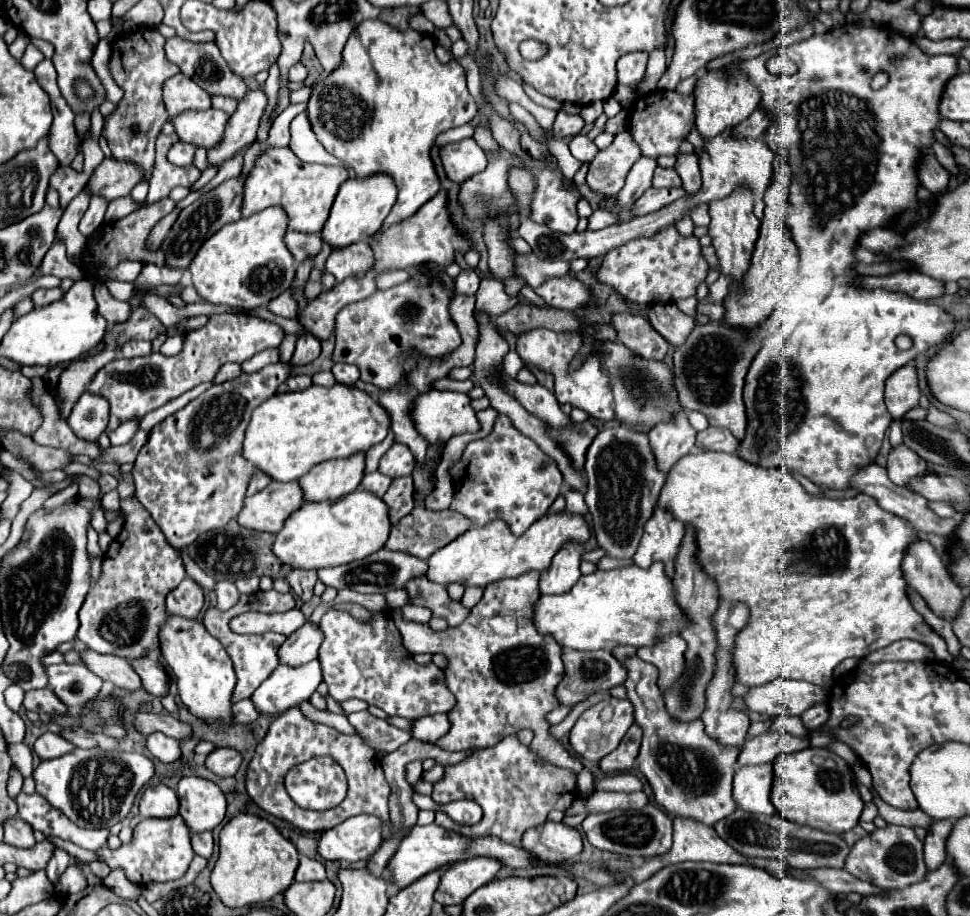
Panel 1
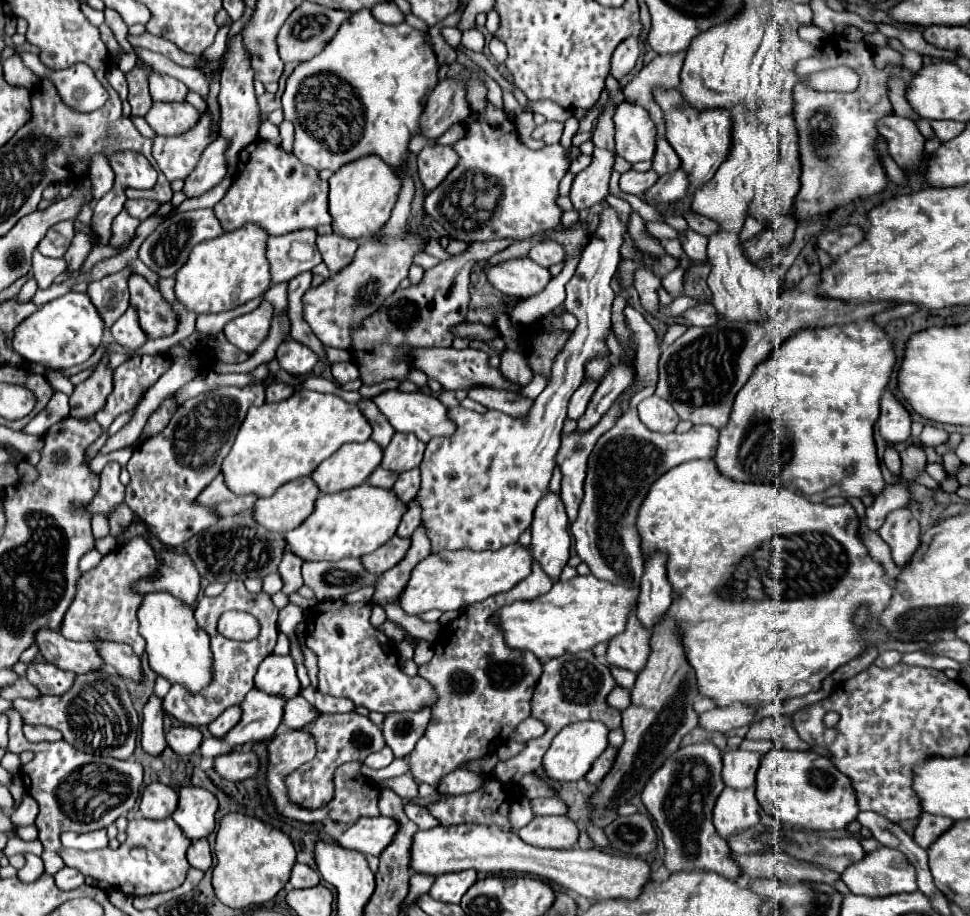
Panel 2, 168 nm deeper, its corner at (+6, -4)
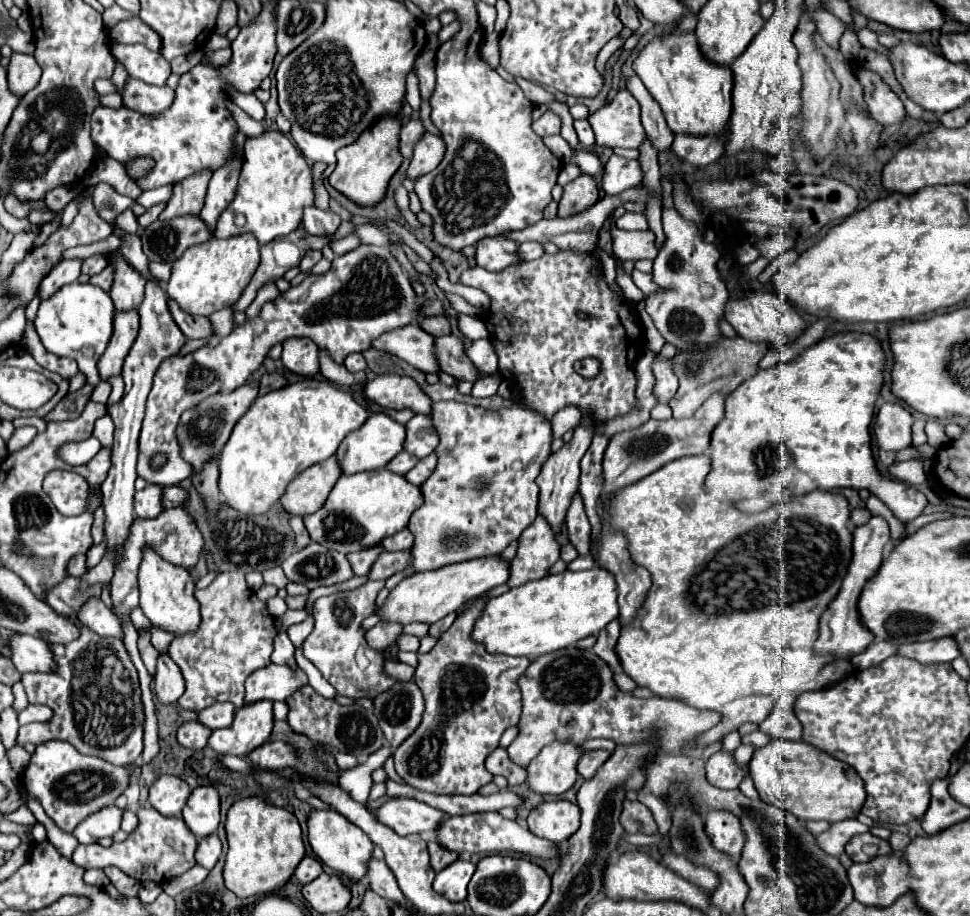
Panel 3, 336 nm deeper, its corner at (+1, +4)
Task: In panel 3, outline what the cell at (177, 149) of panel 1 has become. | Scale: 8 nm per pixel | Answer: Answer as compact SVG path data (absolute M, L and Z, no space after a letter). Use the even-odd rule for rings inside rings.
M274 3L264 5L262 13L260 13L260 19L252 21L248 27L244 27L240 31L236 41L232 41L232 57L226 65L220 65L220 67L210 65L208 67L208 63L198 63L188 73L184 73L178 81L176 91L174 91L176 95L174 95L172 105L168 109L164 109L162 113L144 115L144 113L138 113L138 111L128 109L128 107L112 109L112 107L104 107L104 105L100 105L92 111L92 117L90 117L92 131L90 131L90 135L92 135L92 139L96 139L98 145L102 145L106 149L108 157L120 161L122 165L128 165L130 161L134 161L138 157L152 157L154 159L154 167L144 177L134 179L134 183L142 191L162 187L162 185L176 185L176 183L184 181L186 177L190 177L194 173L200 173L204 169L216 171L222 165L226 165L228 161L238 159L242 163L244 151L236 147L238 123L234 121L234 115L226 107L226 99L230 99L230 95L224 93L224 91L230 85L240 93L254 93L260 87L262 79L270 75L272 61L274 61L274 55L276 55L276 27L272 27L272 9L274 7L276 7Z

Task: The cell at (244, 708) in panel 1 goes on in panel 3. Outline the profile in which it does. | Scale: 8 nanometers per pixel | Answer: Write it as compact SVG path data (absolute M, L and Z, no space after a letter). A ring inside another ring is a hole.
M214 703L198 713L198 721L210 729L228 727L234 719L234 705L232 703Z

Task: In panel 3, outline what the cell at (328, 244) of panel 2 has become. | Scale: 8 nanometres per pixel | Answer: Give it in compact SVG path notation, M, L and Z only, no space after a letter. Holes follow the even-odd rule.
M312 205L312 207L304 207L302 225L310 235L332 235L340 225L340 217L330 209L324 211Z

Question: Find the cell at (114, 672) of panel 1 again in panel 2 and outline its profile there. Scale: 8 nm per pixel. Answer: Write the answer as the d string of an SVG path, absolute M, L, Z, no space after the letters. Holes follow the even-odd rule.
M39 631L37 645L41 655L59 669L85 675L103 667L103 659L93 643L75 643L59 631Z

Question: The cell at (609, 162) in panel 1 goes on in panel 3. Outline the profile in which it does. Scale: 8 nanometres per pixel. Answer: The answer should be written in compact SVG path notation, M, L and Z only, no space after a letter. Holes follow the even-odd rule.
M582 175L564 185L562 199L558 203L558 217L572 217L590 209L598 201L598 187L590 175Z

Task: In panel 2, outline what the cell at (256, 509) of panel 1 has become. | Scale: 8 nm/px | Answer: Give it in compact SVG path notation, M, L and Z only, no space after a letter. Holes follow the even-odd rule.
M309 477L285 483L275 491L275 495L257 499L253 519L269 531L287 533L293 527L299 527L307 513L311 515L317 493L319 489Z

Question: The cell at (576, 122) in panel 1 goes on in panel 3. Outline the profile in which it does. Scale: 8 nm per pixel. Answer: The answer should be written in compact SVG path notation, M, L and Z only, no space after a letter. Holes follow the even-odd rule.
M546 111L540 119L534 121L534 131L540 135L540 137L546 137L546 135L558 135L560 133L560 117L554 115L552 111Z

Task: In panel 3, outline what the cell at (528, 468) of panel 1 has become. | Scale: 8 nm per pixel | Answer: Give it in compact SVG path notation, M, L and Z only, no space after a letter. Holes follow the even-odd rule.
M438 401L432 405L432 421L440 435L440 445L436 447L438 465L430 479L422 483L424 503L410 517L408 529L414 535L410 549L412 561L400 573L386 579L386 587L396 587L404 577L418 571L432 571L444 565L500 555L520 533L530 527L538 515L538 487L534 483L540 473L540 463L548 459L552 429L550 421L528 407L510 407L500 411L488 411L474 405L464 405L456 401Z

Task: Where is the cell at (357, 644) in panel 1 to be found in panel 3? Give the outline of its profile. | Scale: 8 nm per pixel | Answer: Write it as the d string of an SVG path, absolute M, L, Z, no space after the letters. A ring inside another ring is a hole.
M366 581L364 585L352 589L352 591L338 591L328 597L320 597L314 603L314 631L308 635L308 639L302 645L304 657L324 675L324 679L340 693L348 695L352 699L368 697L374 699L376 695L384 693L396 679L388 677L382 671L384 657L380 651L374 651L368 647L364 639L364 631L360 629L360 623L372 615L376 607L376 595L384 587L384 581ZM360 649L360 665L356 663L356 651Z

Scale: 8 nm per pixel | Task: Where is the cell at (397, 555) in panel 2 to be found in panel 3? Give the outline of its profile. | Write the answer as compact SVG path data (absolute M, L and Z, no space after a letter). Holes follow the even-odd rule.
M370 547L370 549L364 549L364 551L358 551L358 553L350 553L346 555L350 565L352 565L352 571L354 575L368 575L370 571L370 565L374 563L376 555L380 553L382 547Z

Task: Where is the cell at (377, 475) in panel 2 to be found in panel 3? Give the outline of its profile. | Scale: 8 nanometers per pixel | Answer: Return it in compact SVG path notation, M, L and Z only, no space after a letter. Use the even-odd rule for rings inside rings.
M402 451L386 465L386 469L390 469L392 473L398 473L398 475L406 475L416 463L418 463L418 457L410 455L408 451Z

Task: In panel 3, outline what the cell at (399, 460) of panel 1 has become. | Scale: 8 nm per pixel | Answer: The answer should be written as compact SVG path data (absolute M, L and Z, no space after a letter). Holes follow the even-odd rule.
M414 415L406 423L406 445L404 449L416 457L428 457L438 445L438 433L428 415Z

